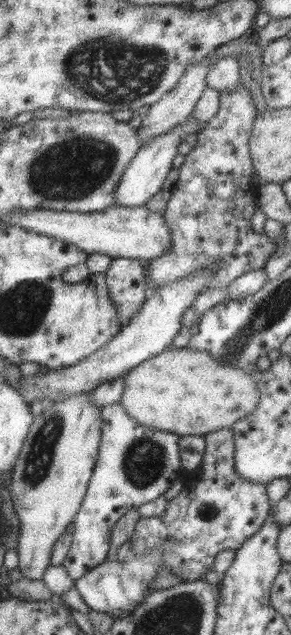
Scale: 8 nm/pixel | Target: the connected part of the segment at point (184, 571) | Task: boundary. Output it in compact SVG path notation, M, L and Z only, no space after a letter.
M229 428L212 430L204 437L204 454L196 473L196 484L181 488L171 500L167 500L164 512L159 516L140 517L135 524L130 540L129 555L144 555L154 549L162 551L162 567L170 570L184 581L203 579L206 572L213 570L214 556L222 550L236 550L254 532L258 532L264 524L272 505L266 495L264 483L252 482L240 479L234 471L234 443L233 434Z

